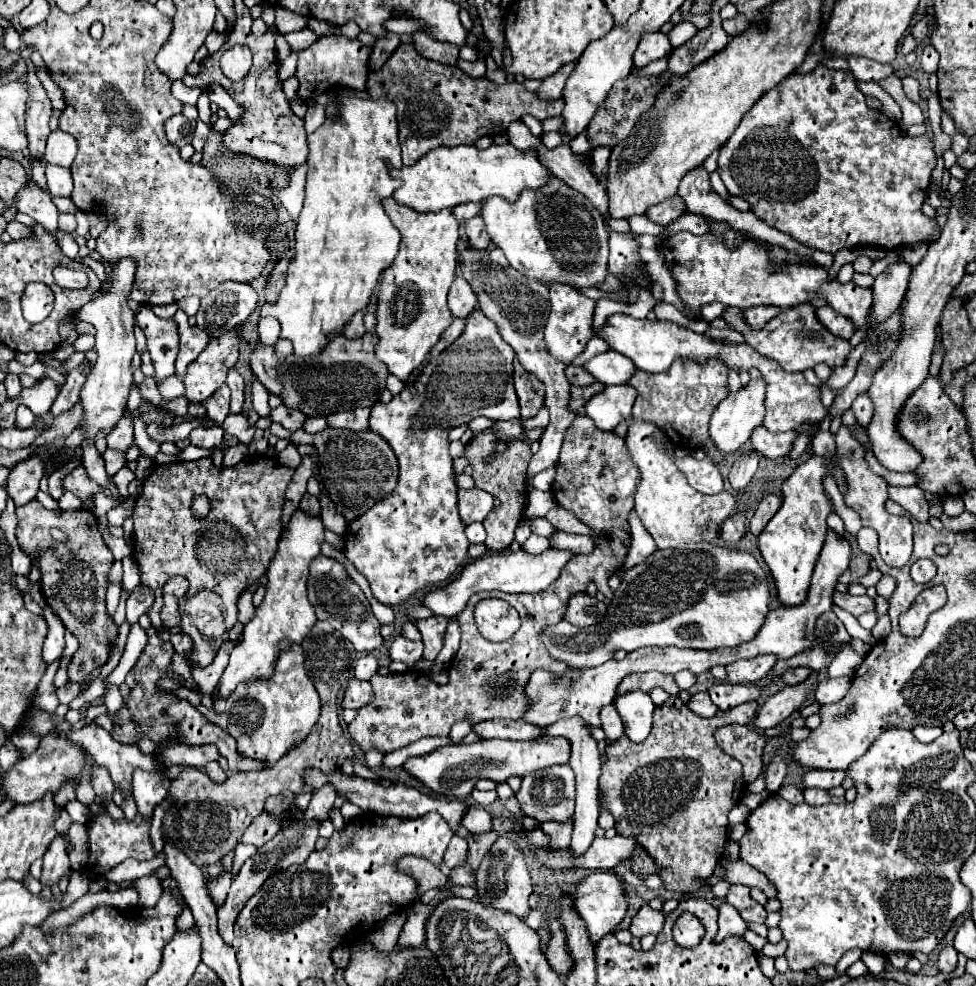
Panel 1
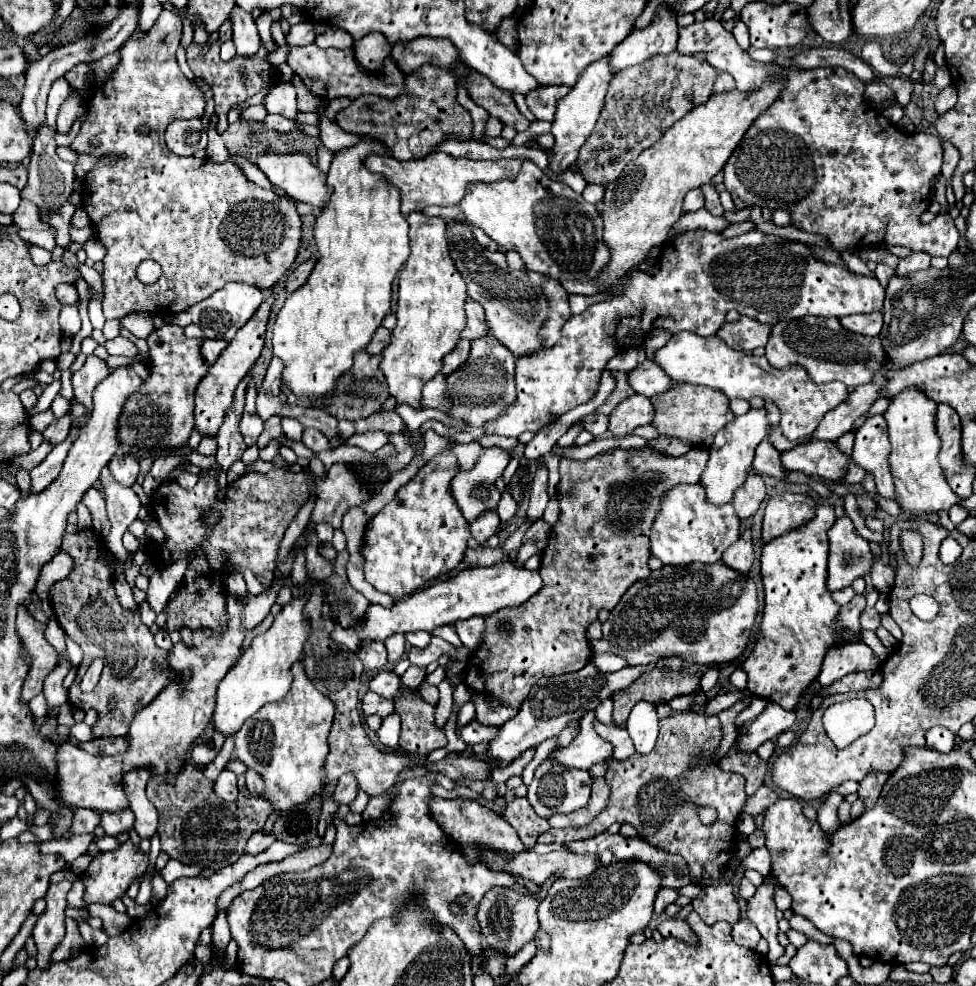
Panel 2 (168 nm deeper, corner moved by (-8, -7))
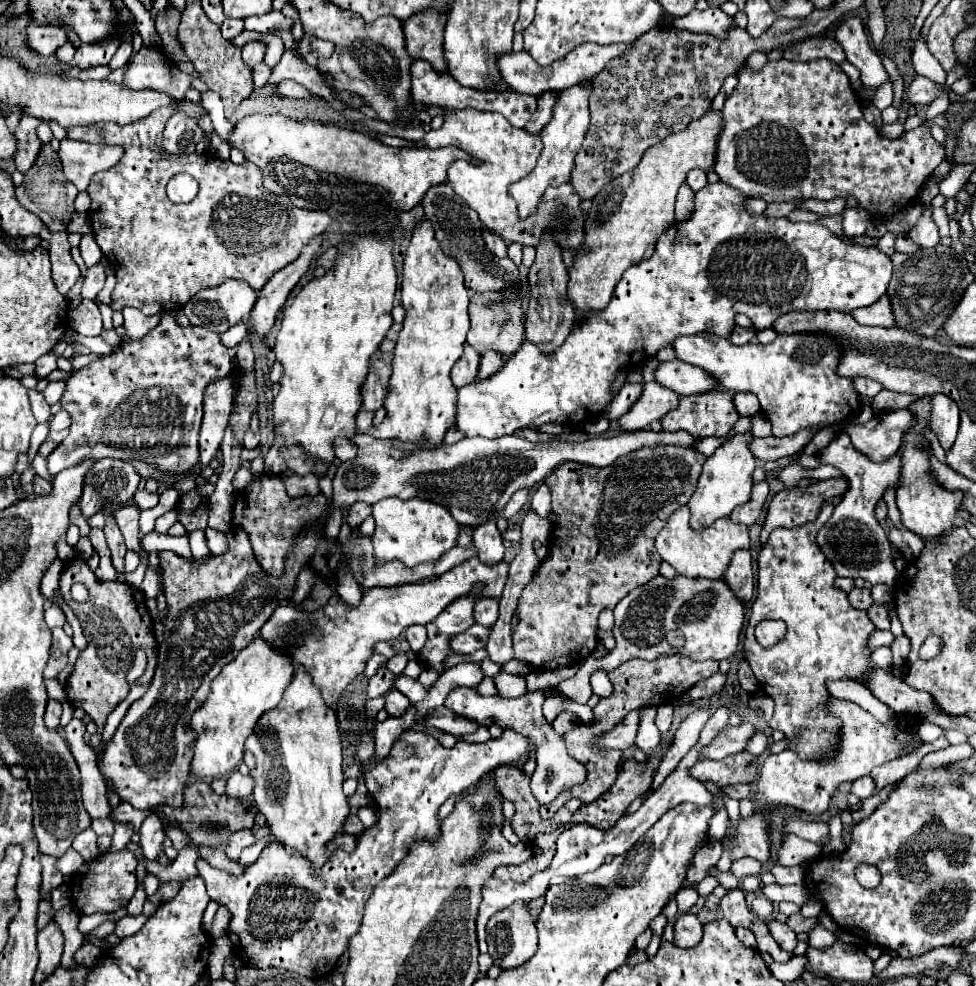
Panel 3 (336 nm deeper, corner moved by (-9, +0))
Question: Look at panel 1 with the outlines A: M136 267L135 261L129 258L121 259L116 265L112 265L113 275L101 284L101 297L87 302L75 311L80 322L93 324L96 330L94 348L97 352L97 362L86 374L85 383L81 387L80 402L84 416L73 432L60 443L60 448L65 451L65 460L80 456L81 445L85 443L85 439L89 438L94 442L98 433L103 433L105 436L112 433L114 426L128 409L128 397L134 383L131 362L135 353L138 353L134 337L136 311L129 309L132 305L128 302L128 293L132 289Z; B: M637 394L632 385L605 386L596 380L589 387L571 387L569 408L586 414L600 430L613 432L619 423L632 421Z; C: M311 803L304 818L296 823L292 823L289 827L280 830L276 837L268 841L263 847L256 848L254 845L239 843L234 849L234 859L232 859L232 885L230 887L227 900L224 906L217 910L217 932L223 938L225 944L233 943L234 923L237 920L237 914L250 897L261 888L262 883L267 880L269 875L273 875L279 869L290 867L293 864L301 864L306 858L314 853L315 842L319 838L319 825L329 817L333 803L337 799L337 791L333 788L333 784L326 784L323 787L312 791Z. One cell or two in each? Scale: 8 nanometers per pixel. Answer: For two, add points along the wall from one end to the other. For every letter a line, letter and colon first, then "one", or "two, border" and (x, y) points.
A: one
B: two, border (605, 386), (584, 406), (583, 412)
C: two, border (258, 848), (244, 863), (232, 878)

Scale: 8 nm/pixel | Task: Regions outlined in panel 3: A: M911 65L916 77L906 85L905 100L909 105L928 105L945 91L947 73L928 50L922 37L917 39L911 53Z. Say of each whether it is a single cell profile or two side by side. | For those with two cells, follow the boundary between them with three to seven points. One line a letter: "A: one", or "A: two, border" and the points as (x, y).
A: two, border (917, 75), (923, 75), (943, 88)

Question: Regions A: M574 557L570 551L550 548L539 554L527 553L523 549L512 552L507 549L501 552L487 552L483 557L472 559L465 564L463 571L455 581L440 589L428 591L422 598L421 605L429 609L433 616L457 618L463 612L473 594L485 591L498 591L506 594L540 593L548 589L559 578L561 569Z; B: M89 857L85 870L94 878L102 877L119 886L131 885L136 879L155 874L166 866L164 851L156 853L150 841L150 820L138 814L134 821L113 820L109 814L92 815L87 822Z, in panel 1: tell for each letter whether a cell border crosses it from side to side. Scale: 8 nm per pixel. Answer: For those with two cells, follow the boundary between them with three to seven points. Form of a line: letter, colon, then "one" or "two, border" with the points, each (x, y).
A: one
B: two, border (156, 854), (142, 860), (131, 857), (126, 858), (108, 869), (101, 876)

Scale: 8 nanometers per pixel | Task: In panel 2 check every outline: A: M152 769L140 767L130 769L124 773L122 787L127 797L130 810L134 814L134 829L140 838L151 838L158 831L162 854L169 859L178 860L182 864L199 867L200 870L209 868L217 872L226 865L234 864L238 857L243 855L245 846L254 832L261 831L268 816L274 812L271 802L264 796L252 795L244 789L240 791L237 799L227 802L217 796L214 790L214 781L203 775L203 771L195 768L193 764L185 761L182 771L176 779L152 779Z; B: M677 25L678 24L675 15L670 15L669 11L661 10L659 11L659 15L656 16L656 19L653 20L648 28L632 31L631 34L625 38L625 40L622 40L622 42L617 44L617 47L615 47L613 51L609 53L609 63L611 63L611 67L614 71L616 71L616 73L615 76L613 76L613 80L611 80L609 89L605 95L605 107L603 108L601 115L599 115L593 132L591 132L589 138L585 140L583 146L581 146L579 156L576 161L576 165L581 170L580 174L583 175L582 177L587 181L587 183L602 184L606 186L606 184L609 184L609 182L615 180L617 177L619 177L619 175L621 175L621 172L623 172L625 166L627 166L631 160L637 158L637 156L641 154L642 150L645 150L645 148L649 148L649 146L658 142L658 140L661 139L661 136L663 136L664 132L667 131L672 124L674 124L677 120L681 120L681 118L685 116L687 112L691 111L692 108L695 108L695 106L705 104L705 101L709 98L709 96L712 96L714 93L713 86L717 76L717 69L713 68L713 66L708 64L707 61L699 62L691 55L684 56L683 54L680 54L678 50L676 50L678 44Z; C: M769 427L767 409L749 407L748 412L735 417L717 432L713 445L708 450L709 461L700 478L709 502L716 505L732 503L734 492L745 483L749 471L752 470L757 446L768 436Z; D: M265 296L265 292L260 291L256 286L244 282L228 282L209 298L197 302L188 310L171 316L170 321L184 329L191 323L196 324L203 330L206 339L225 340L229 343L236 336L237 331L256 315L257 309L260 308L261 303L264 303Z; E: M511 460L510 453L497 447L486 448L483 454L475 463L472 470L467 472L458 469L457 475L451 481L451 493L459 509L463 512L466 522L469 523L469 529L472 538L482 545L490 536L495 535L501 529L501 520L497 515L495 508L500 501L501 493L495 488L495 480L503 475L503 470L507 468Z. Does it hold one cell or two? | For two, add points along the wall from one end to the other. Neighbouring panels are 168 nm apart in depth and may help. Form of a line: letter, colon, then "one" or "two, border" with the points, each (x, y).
A: two, border (151, 778), (146, 784), (145, 792), (157, 812), (157, 830)
B: two, border (675, 50), (671, 53), (659, 54), (642, 63), (625, 67), (616, 72)
C: one
D: one
E: two, border (494, 509), (485, 508), (468, 522)

